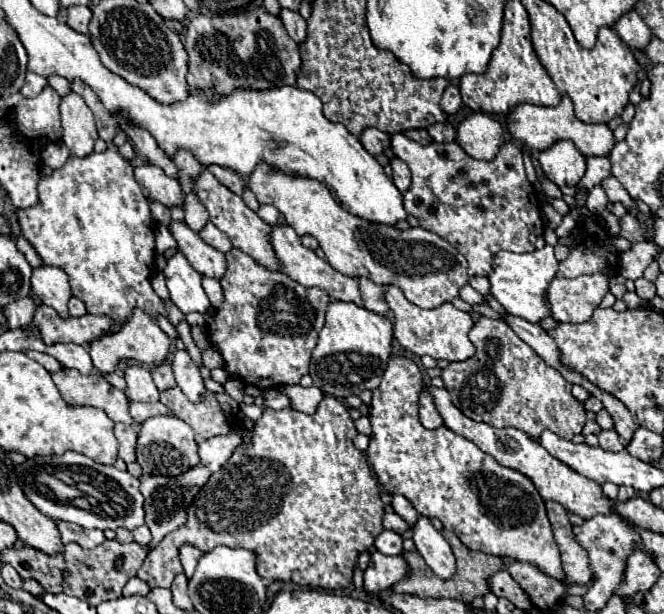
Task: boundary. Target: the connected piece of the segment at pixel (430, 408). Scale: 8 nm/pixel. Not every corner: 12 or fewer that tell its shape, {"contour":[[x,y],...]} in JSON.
{"contour":[[429,393],[419,397],[419,419],[425,429],[443,425]]}

